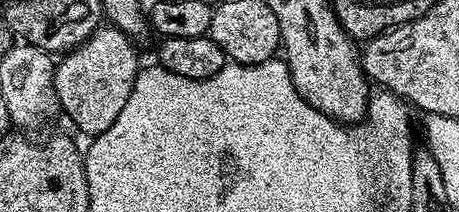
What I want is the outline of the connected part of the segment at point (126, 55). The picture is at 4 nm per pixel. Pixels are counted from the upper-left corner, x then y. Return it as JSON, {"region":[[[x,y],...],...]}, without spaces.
{"region":[[[100,25],[80,47],[66,52],[55,63],[55,87],[62,114],[68,115],[87,137],[100,135],[113,121],[129,97],[141,70],[136,44],[115,26]]]}

